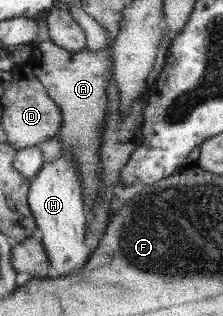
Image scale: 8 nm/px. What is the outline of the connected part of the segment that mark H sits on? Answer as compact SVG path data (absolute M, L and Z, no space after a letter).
M62 148L56 160L43 164L29 182L27 204L49 263L50 276L58 278L78 272L90 256L90 249L84 244L87 211L83 206L77 167L65 149Z

